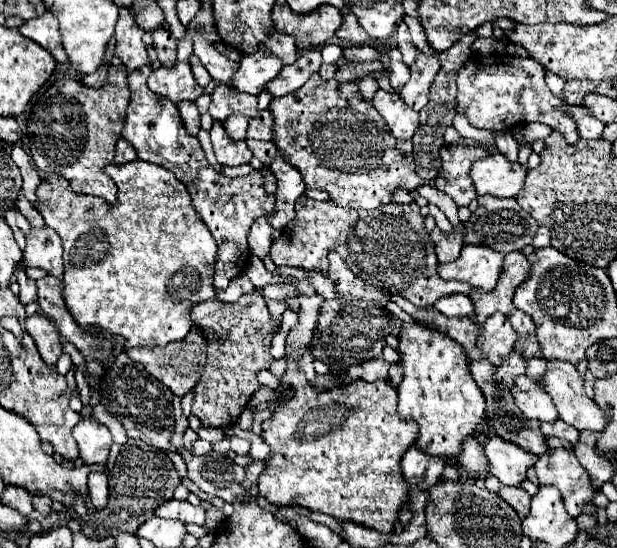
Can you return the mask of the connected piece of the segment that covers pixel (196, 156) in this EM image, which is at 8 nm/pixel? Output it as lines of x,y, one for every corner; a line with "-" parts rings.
149,66
137,68
129,74
131,102
127,108
123,138
135,146
139,160
153,162
171,170
177,176
177,180
181,180
187,186
197,214
201,216
201,220
217,240
215,288
225,290
227,284
235,276
243,274
249,264
251,252
247,246
247,234
253,220
261,214
271,214
275,208
275,190
277,190
275,174
267,166
253,170
249,176
241,176
241,178
227,178
215,172
215,168
207,162
197,136
191,136
183,128
177,106
171,100
155,96
147,88
149,74
151,74

